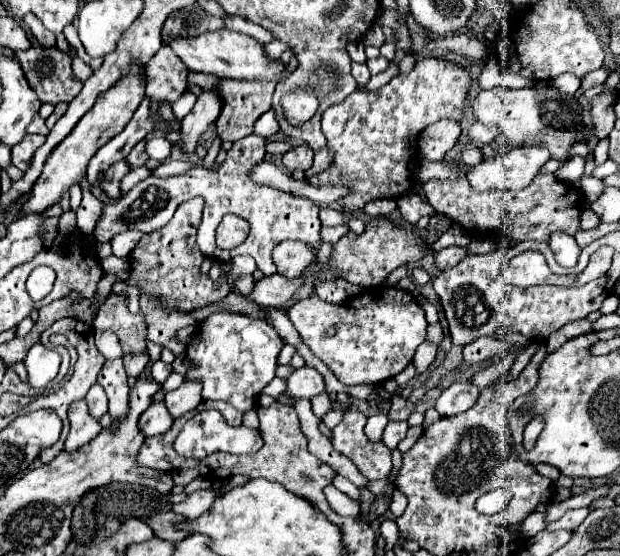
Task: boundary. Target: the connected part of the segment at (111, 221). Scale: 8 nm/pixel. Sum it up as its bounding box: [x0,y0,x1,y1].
[94,135,334,277]

